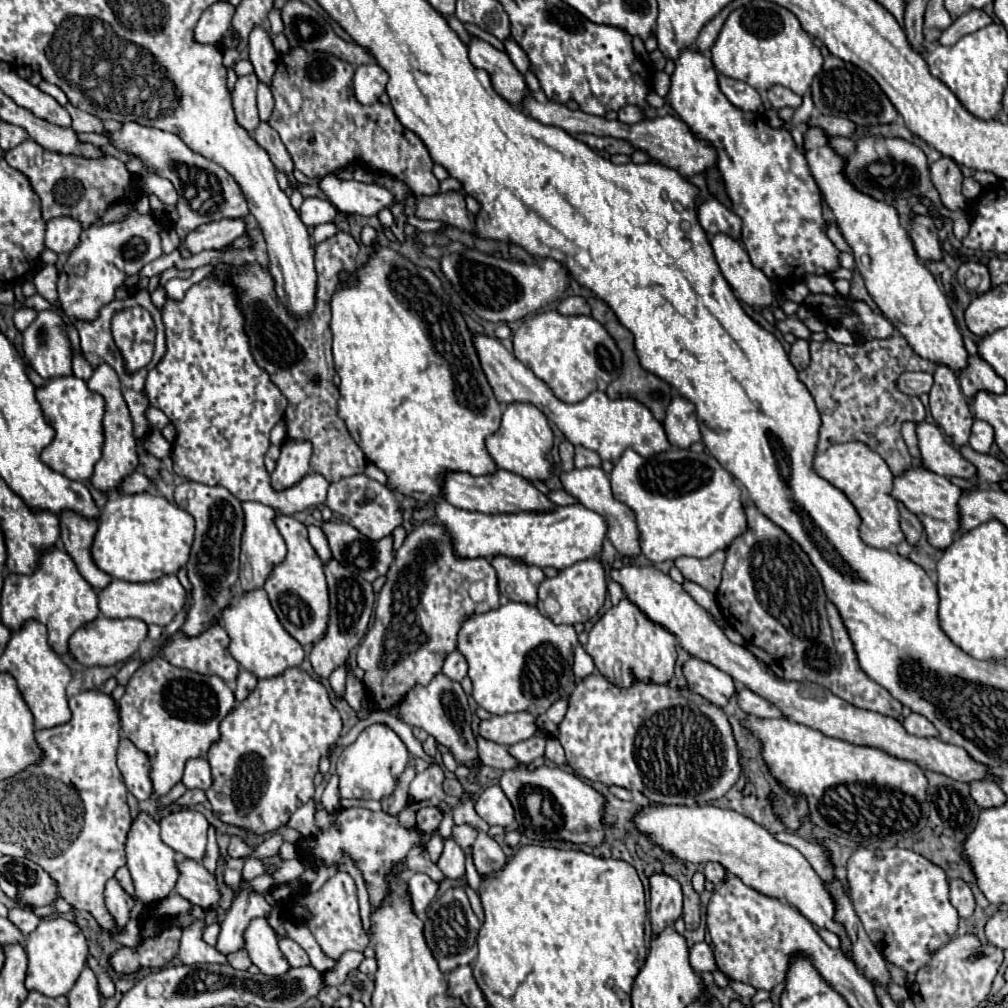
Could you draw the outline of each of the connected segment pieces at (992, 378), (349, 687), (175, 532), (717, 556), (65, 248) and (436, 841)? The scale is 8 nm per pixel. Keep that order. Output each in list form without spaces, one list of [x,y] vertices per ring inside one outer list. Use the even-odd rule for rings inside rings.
[[[980,357],[968,359],[968,367],[958,373],[958,381],[968,401],[978,393],[978,389],[986,389],[988,393],[1006,393],[1006,383]]]
[[[348,660],[345,666],[347,674],[345,699],[350,707],[358,713],[358,711],[363,710],[361,707],[361,699],[365,697],[364,686],[361,680],[349,672],[350,664]]]
[[[154,493],[112,495],[108,497],[100,519],[94,543],[90,547],[98,569],[122,581],[156,581],[176,573],[186,565],[194,541],[194,519]]]
[[[716,551],[714,555],[706,559],[696,559],[696,557],[678,557],[676,567],[682,571],[682,575],[688,581],[694,581],[702,585],[706,591],[716,591],[722,579],[722,567],[724,567],[726,551]]]
[[[54,217],[48,221],[46,247],[54,253],[70,253],[78,245],[82,225],[74,217]]]
[[[432,833],[432,839],[426,845],[426,851],[428,851],[428,855],[434,863],[440,859],[440,855],[442,855],[442,837],[438,833]]]

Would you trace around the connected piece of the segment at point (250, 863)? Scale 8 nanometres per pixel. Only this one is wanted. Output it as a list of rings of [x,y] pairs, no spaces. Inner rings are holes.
[[[248,859],[246,865],[242,867],[242,879],[246,879],[246,881],[250,881],[250,879],[262,875],[262,873],[264,873],[264,867],[262,867],[262,863],[256,861],[256,859]]]

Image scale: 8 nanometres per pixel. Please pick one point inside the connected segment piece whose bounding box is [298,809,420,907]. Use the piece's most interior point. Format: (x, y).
(376, 842)

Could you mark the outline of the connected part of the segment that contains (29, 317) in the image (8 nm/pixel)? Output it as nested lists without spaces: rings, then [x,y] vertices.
[[[22,307],[16,311],[16,329],[18,331],[24,331],[36,317],[36,311],[34,309],[28,309],[28,307]]]

